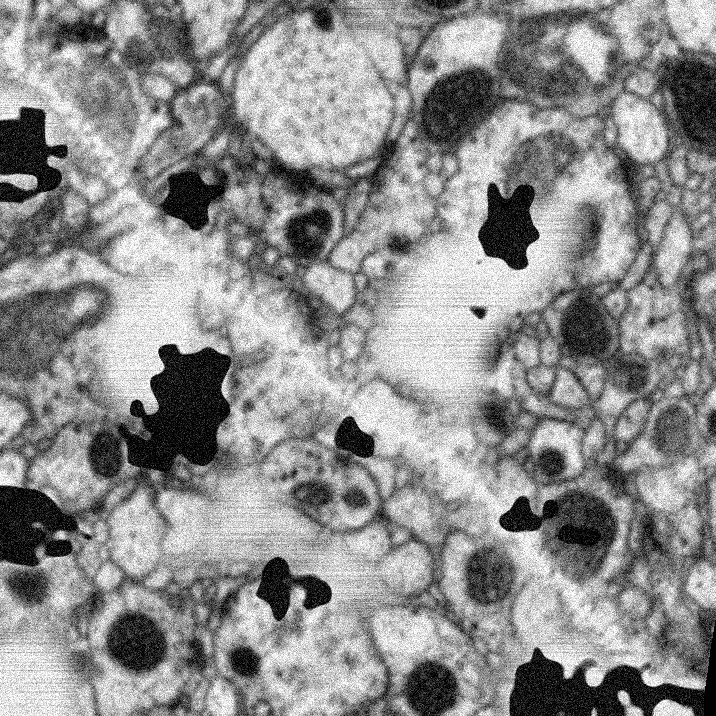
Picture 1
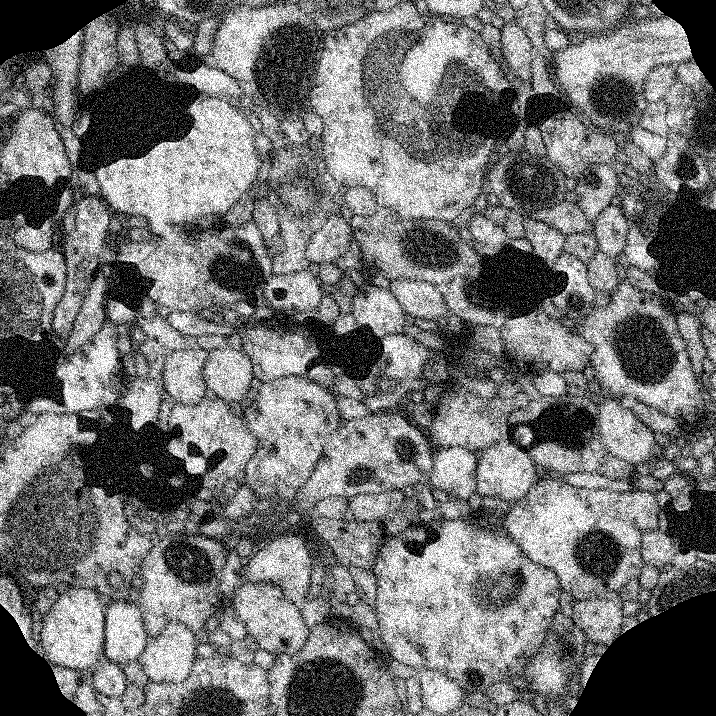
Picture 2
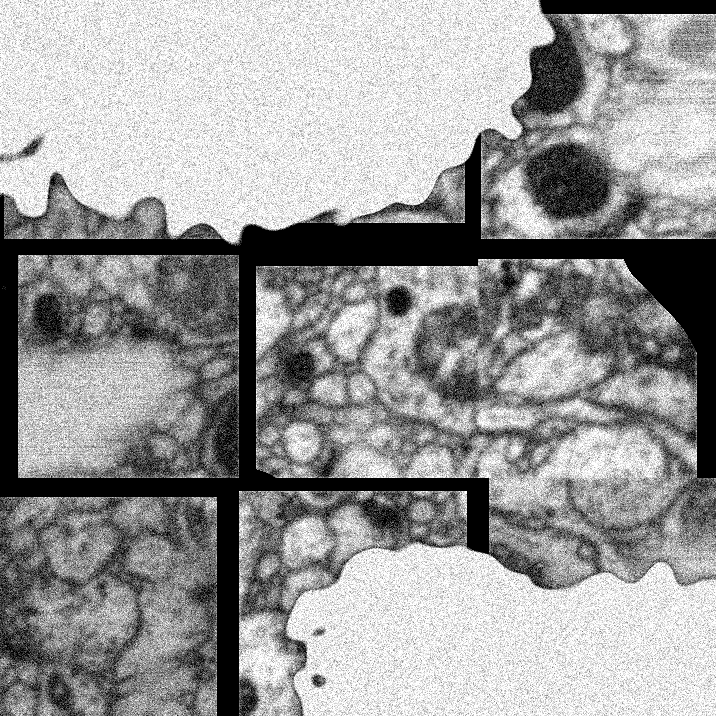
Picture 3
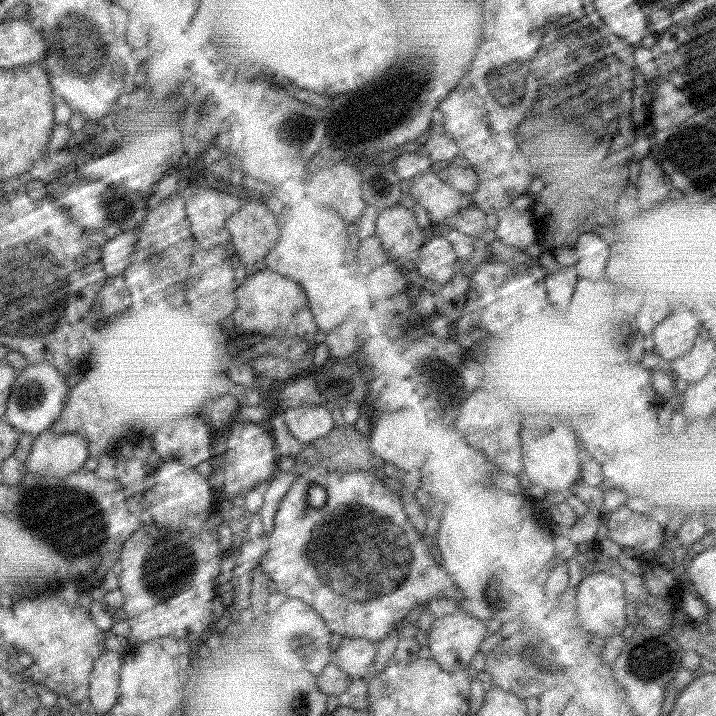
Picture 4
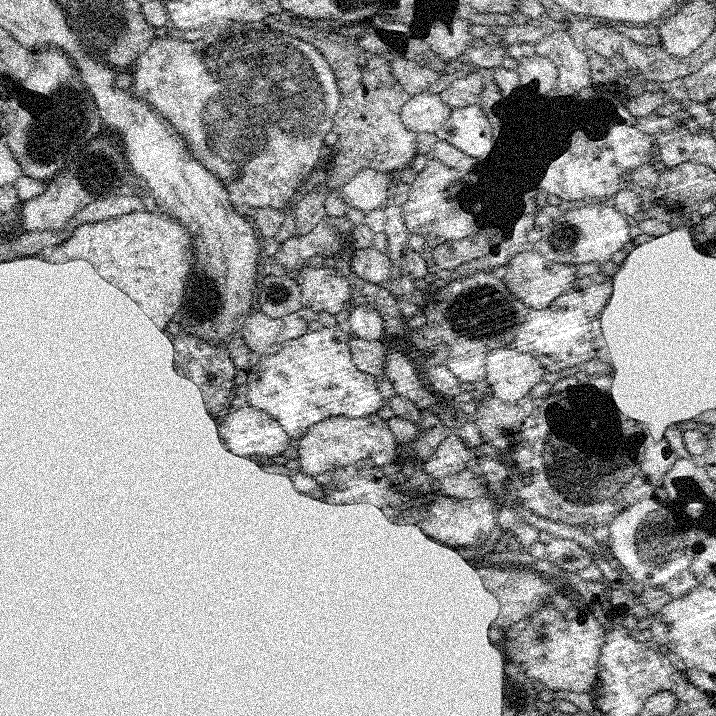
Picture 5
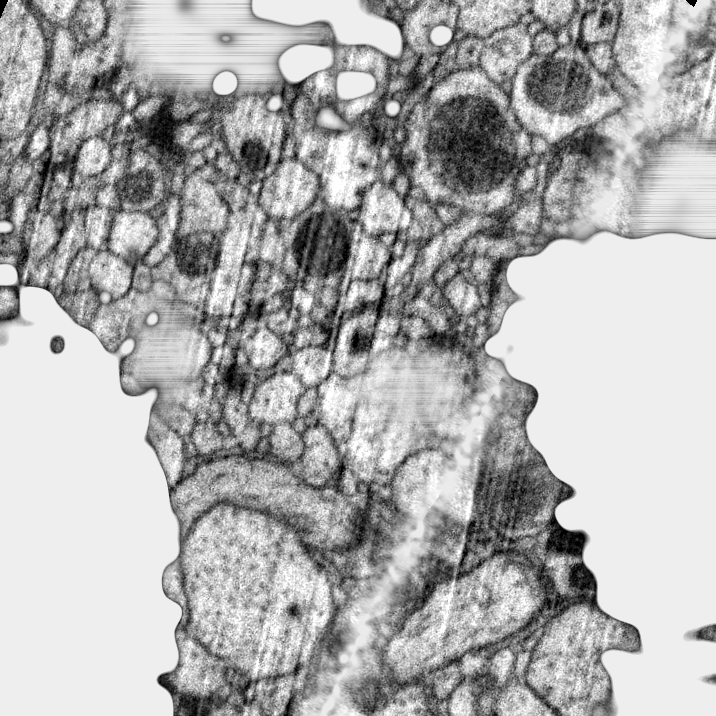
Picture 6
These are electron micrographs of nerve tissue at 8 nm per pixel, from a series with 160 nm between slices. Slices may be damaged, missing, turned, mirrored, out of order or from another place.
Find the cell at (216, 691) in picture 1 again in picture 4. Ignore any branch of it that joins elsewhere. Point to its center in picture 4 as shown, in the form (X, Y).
(298, 638)

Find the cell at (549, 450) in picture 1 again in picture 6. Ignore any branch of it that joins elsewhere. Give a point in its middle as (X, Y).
(129, 235)

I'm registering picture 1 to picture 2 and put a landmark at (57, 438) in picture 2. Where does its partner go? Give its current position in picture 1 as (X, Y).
(71, 277)

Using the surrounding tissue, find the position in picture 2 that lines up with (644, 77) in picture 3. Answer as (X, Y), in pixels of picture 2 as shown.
(219, 617)

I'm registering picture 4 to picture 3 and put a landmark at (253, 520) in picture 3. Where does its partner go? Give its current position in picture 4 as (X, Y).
(353, 470)

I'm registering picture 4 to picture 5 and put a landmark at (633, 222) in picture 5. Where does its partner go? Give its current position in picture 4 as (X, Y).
(576, 487)

